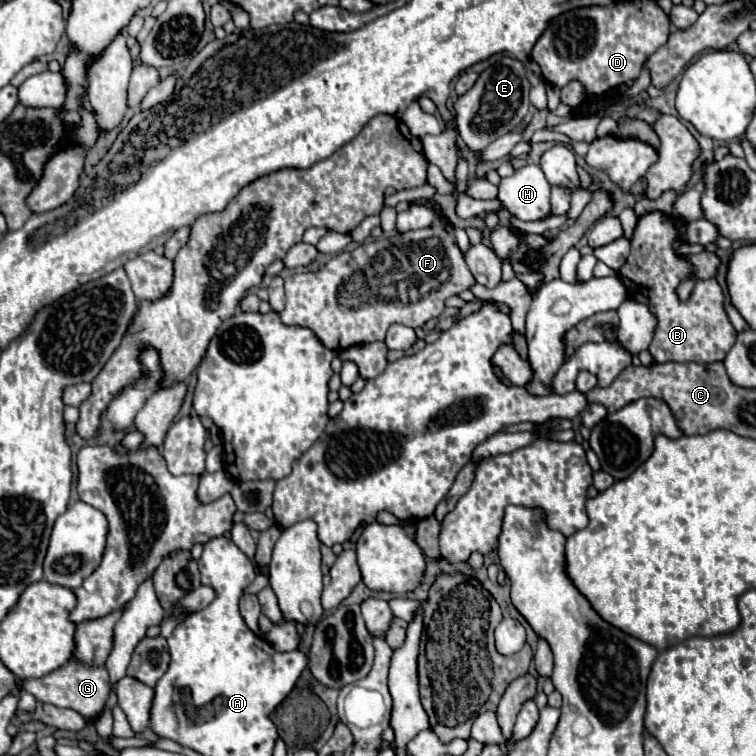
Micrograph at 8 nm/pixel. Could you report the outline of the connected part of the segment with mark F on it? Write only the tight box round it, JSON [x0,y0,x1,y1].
[281,226,473,352]

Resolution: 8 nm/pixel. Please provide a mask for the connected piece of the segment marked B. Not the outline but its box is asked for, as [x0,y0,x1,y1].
[593,212,735,362]

